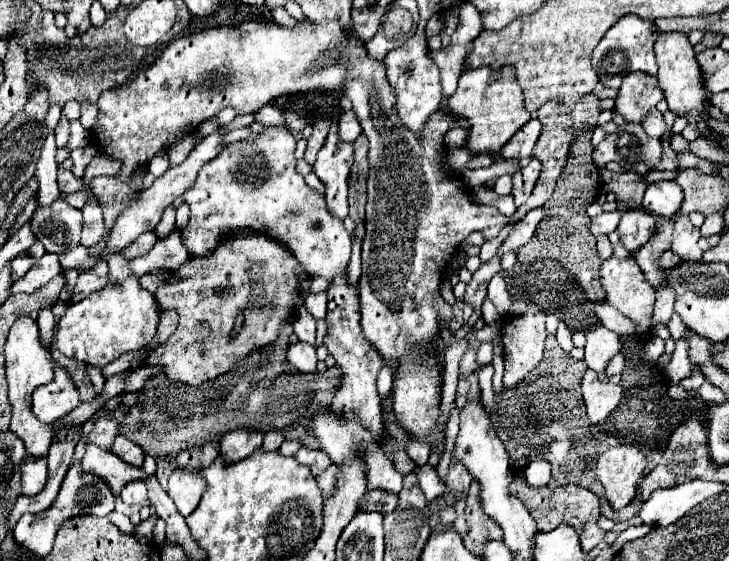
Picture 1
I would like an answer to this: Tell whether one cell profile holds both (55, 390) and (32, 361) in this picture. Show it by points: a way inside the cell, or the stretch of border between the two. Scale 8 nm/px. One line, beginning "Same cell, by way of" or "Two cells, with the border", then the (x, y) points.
Two cells, with the border (54, 362), (54, 378), (50, 383), (37, 388), (32, 395), (32, 413), (42, 423), (54, 425)

